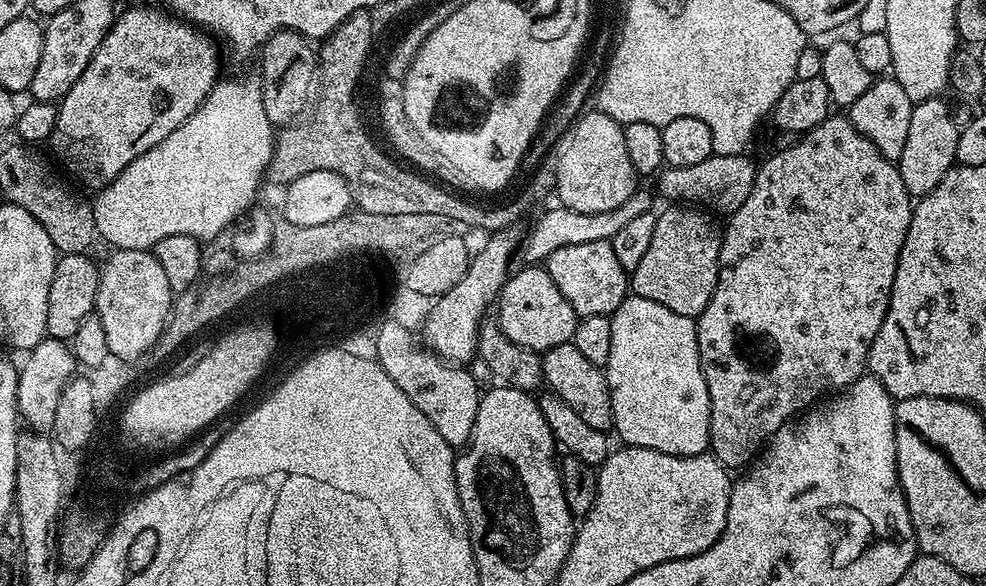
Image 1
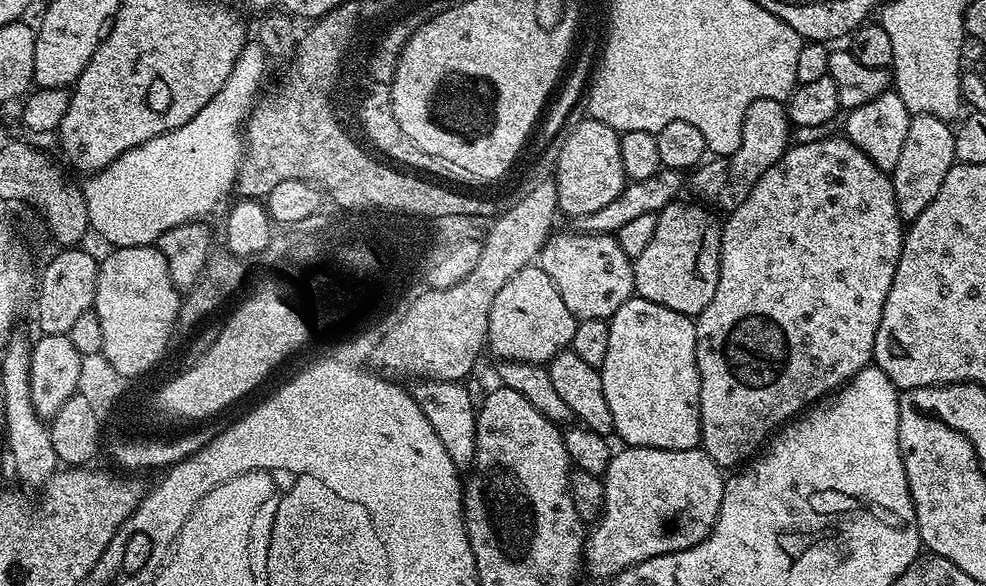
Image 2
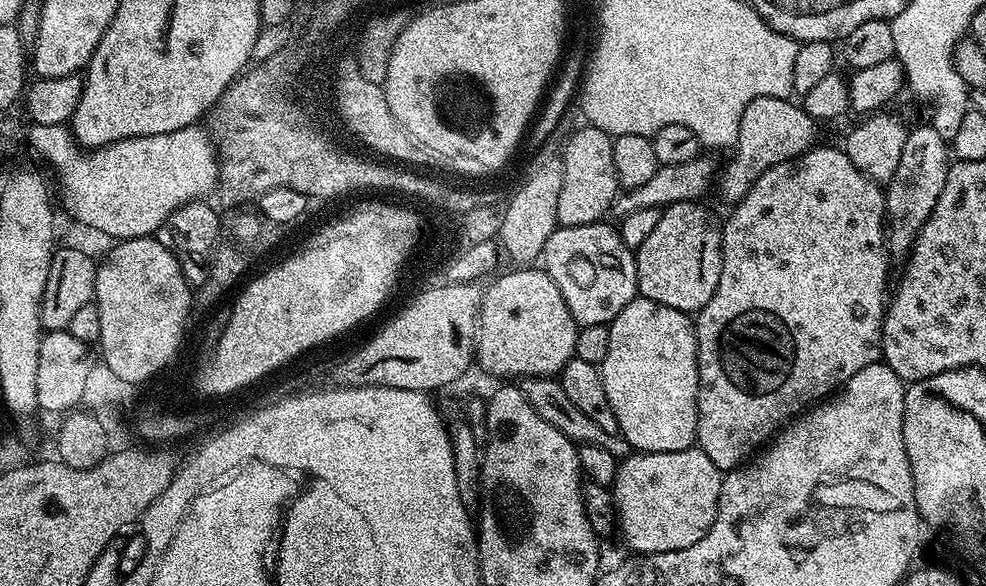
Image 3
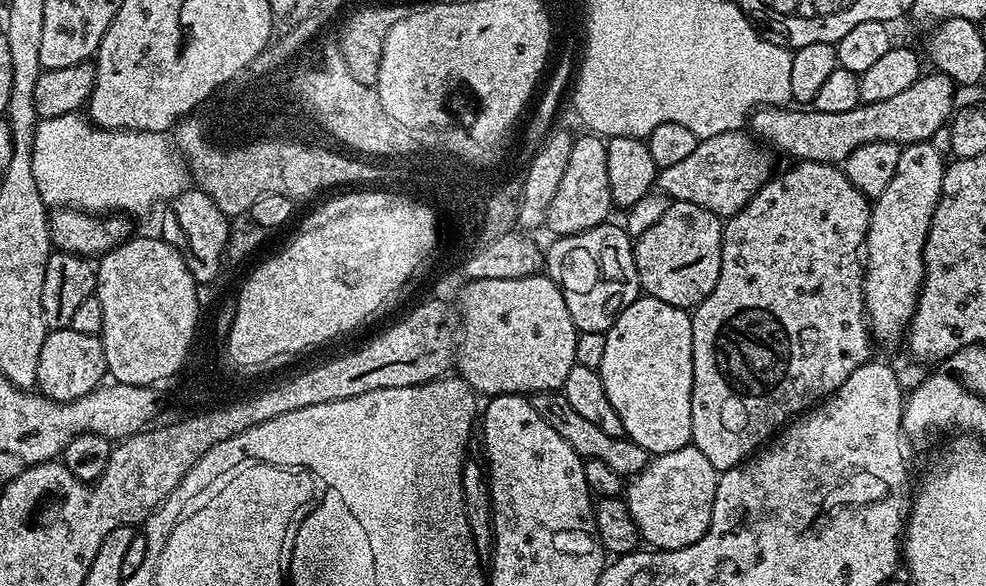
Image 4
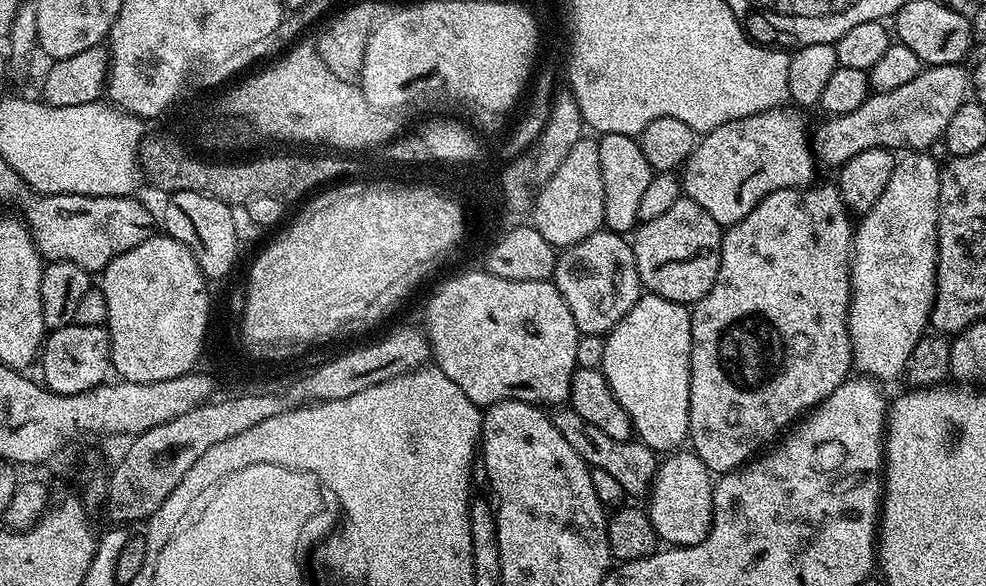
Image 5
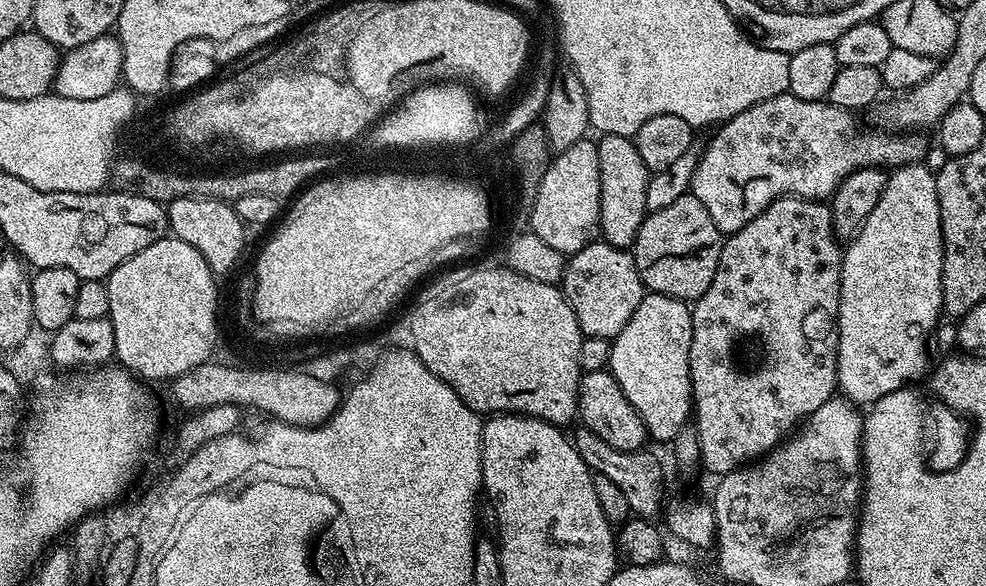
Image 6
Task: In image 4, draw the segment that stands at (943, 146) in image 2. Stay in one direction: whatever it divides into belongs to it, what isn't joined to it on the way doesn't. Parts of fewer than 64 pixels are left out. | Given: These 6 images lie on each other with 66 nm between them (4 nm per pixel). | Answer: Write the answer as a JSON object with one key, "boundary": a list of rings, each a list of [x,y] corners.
{"boundary":[[[931,142],[903,145],[890,186],[886,186],[886,191],[871,205],[872,217],[868,223],[868,237],[864,239],[863,255],[866,257],[866,319],[873,341],[892,344],[905,335],[916,300],[920,297],[920,287],[924,284],[924,247],[942,194],[945,167],[945,157],[934,150]]]}

